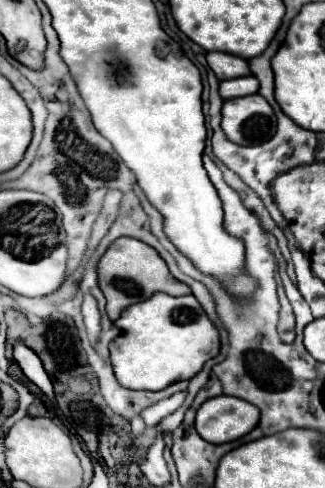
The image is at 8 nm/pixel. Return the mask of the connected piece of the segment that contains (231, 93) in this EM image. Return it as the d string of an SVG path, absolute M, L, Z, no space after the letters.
M241 76L233 80L223 80L219 84L219 94L223 100L249 96L249 94L255 94L257 90L259 90L259 80L255 76Z

